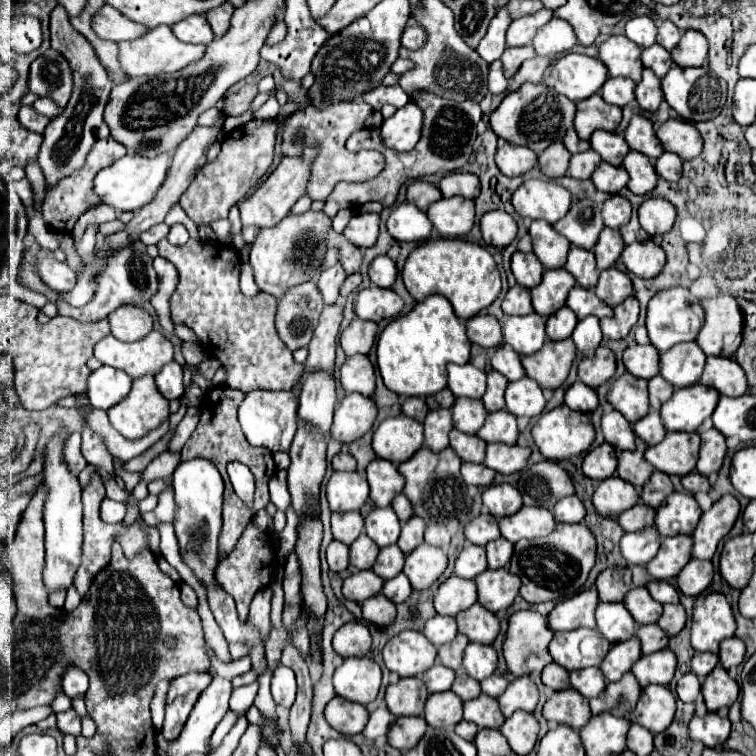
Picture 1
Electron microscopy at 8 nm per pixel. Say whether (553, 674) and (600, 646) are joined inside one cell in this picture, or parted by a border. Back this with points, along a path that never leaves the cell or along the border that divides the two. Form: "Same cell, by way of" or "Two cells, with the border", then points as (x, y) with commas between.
Two cells, with the border (553, 662), (556, 662), (557, 664), (559, 664), (559, 666), (562, 666), (563, 668), (565, 668), (565, 670), (568, 670), (570, 673)

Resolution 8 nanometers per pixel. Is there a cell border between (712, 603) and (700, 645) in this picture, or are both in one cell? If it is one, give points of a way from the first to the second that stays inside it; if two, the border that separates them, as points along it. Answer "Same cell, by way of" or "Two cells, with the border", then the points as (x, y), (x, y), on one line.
Same cell, by way of (709, 617), (705, 640)

